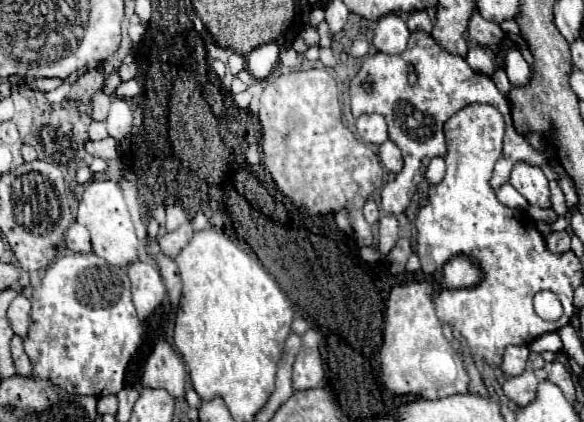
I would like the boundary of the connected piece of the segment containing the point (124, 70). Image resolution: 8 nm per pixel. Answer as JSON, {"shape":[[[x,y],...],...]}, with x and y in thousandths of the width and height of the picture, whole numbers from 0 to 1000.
{"shape":[[[219,130],[219,135],[209,145],[202,178],[205,178],[205,187],[209,187],[209,192],[219,192],[219,187],[233,182],[233,145],[229,145],[229,135],[226,135],[226,130]]]}

